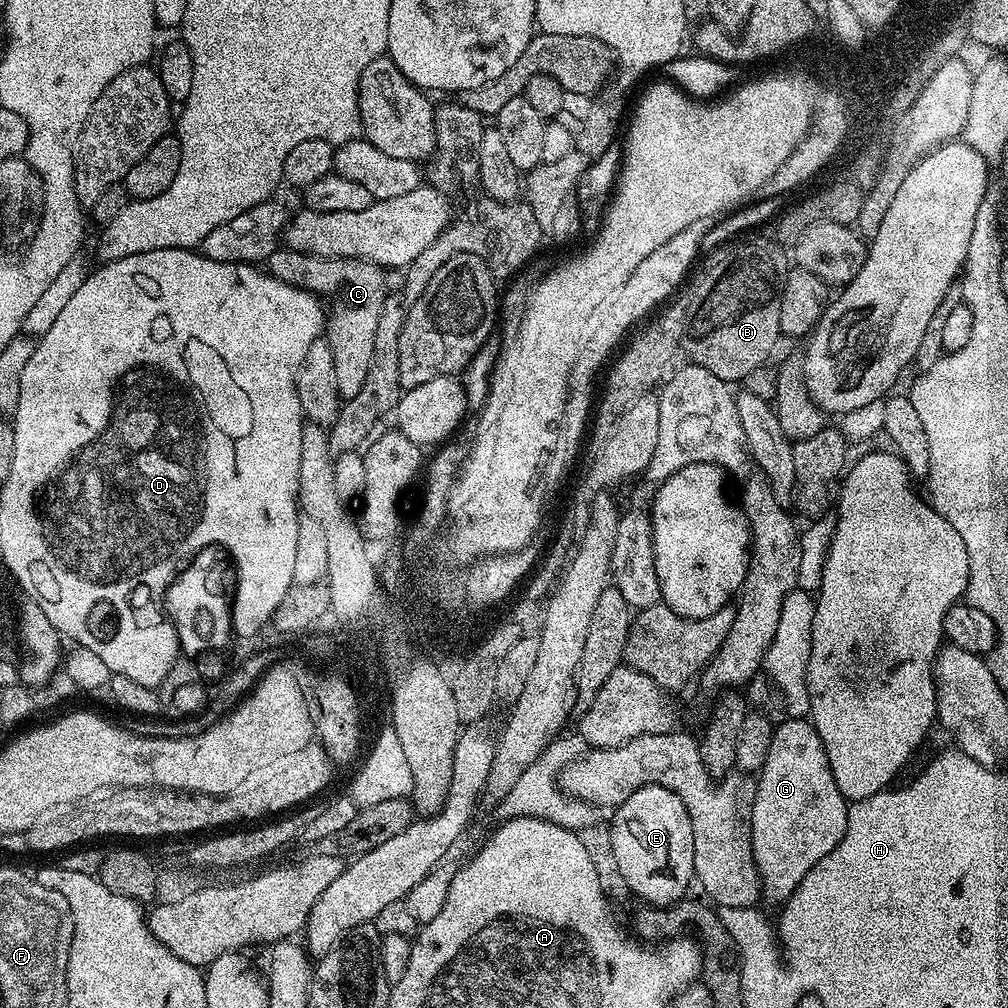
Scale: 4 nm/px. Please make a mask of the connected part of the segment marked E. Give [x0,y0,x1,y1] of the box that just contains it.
[611,784,694,908]

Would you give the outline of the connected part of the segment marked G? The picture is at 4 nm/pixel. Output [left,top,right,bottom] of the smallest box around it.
[752,719,849,906]

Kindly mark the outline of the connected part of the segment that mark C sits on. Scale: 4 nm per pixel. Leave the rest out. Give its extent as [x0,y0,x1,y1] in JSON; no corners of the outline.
[266,246,386,397]

